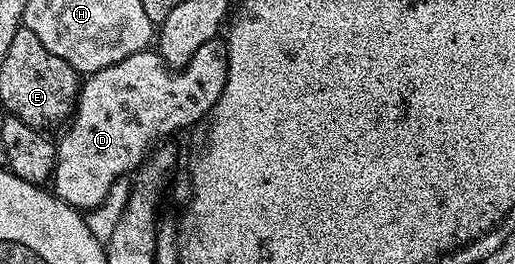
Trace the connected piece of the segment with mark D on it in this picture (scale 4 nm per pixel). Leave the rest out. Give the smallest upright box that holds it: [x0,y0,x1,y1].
[51,37,229,212]

